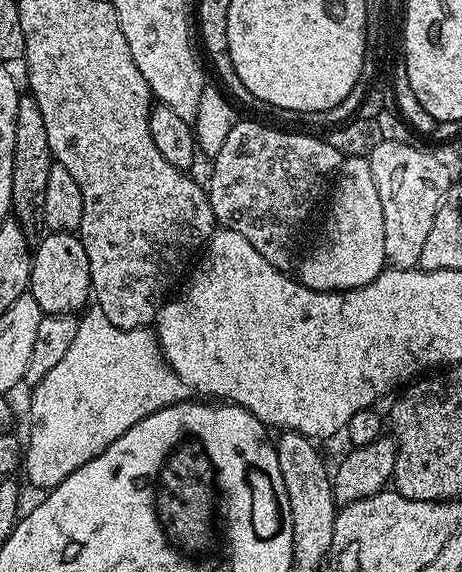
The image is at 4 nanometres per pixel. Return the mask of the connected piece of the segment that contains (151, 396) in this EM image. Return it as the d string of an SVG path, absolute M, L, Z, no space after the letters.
M89 307L80 314L75 339L71 339L71 347L67 347L63 359L59 359L58 365L52 371L47 371L47 375L43 375L43 379L38 385L32 386L31 393L33 393L33 398L29 401L29 413L34 417L34 421L33 426L29 429L29 441L27 437L27 444L23 449L23 474L25 473L26 479L35 488L41 489L40 491L48 491L59 483L63 483L63 479L67 479L67 475L71 475L76 469L83 467L88 461L99 456L111 443L115 443L115 439L119 439L119 435L123 435L131 427L135 427L135 423L139 423L139 419L151 415L163 407L171 407L172 405L178 405L181 401L190 400L191 387L187 383L183 383L183 379L179 379L172 367L165 362L165 357L161 354L161 347L157 344L156 336L148 328L120 329L115 327L115 323L111 323L111 319L107 319L107 315L103 315L101 309Z

